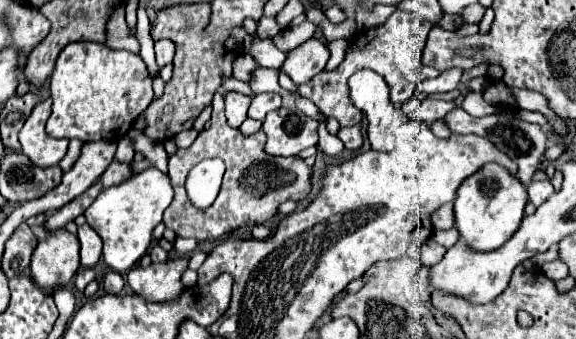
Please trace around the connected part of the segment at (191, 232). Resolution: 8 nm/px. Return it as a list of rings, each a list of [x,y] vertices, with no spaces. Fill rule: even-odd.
[[[219,92],[213,96],[211,104],[213,104],[211,126],[203,130],[189,148],[179,148],[169,158],[169,178],[175,196],[163,214],[165,228],[171,228],[177,236],[195,238],[197,242],[203,242],[205,238],[207,240],[219,238],[223,234],[233,232],[235,228],[263,224],[277,212],[277,206],[281,202],[297,200],[297,198],[301,200],[309,194],[309,166],[305,166],[305,162],[299,156],[277,158],[267,154],[261,130],[251,136],[243,136],[239,130],[227,124],[223,112],[223,96]],[[203,158],[221,158],[227,170],[223,176],[221,192],[215,198],[215,202],[207,210],[197,210],[187,200],[185,176]]]

